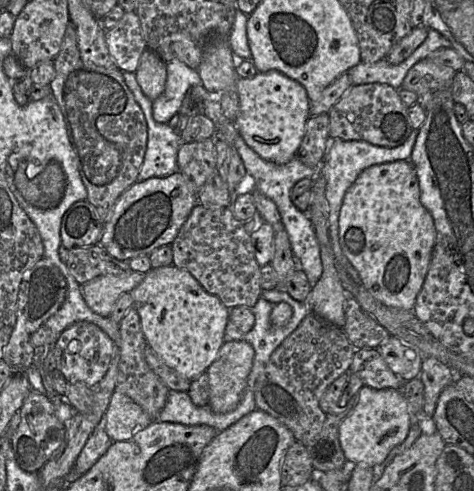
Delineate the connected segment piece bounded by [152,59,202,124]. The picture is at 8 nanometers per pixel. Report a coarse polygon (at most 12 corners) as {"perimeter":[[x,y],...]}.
{"perimeter":[[166,63],[164,92],[153,101],[153,119],[168,124],[188,89],[201,85],[198,70]]}

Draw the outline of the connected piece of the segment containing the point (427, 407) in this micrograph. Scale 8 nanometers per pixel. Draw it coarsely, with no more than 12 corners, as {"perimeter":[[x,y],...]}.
{"perimeter":[[424,356],[423,411],[433,419],[440,394],[453,383],[453,370]]}

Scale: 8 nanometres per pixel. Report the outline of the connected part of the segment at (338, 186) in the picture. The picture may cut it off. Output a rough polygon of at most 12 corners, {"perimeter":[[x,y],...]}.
{"perimeter":[[418,133],[382,147],[331,139],[320,167],[329,236],[341,284],[362,283],[343,254],[339,215],[346,191],[369,166],[409,160]]}

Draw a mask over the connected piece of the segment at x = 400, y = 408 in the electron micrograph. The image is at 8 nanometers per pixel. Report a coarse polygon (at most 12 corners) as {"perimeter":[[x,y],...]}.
{"perimeter":[[363,385],[339,425],[346,460],[375,466],[408,435],[400,389]]}

